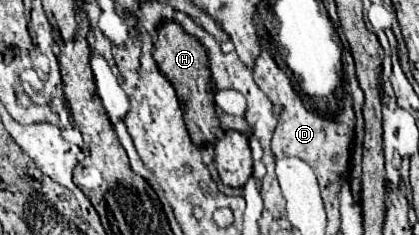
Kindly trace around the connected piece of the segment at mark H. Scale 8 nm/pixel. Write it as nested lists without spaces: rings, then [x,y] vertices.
[[[163,20],[157,28],[157,42],[155,42],[153,58],[157,66],[161,68],[161,72],[169,78],[169,82],[177,90],[179,104],[185,114],[185,124],[187,124],[193,144],[197,146],[213,144],[215,134],[219,130],[219,118],[215,112],[215,84],[211,80],[207,48],[195,36],[187,34],[179,22]]]

